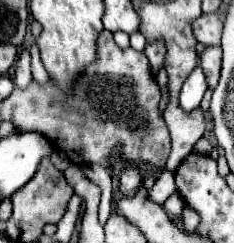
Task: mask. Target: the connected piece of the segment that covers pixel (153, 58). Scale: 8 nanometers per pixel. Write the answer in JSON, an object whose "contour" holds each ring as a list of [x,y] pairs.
{"contour":[[[156,42],[156,44],[146,44],[146,56],[150,60],[150,66],[152,66],[152,72],[158,72],[158,68],[162,66],[164,62],[164,44],[162,42]]]}

